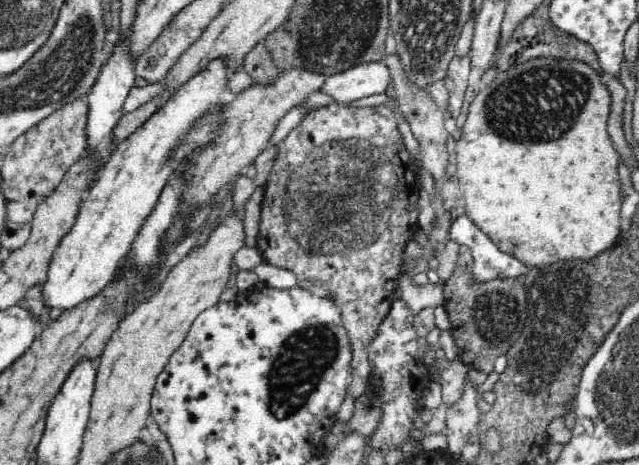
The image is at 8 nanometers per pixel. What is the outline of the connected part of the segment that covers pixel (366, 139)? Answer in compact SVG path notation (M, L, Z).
M333 102L323 108L309 110L309 114L297 126L290 130L289 135L278 145L278 153L269 174L269 182L264 189L263 202L260 210L260 224L257 234L257 250L263 261L270 265L290 270L297 277L300 285L310 287L328 297L331 294L331 301L337 305L341 315L341 325L347 331L349 344L351 344L351 379L347 388L348 396L357 399L364 394L366 384L370 381L369 357L365 356L365 344L375 334L381 320L389 312L389 308L395 298L395 289L398 286L402 274L402 256L406 245L417 232L417 200L419 200L420 189L417 188L415 180L415 166L411 155L405 147L403 136L399 130L398 121L393 111L383 104L372 108L359 108Z

